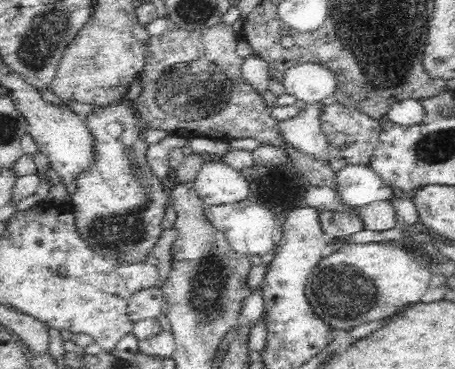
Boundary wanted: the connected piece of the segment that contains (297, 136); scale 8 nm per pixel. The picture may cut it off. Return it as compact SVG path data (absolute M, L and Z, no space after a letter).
M329 102L307 103L295 118L279 121L278 137L283 145L317 158L329 150L327 135L321 126L321 114Z

